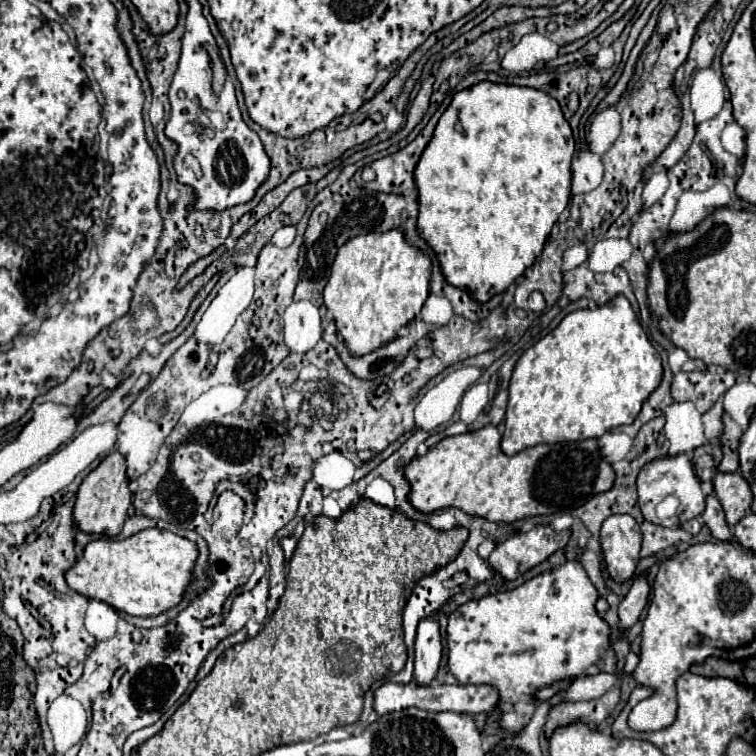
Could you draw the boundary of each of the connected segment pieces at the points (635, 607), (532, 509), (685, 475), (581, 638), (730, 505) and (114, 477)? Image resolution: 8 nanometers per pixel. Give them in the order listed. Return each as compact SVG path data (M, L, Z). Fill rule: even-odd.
M641 575L639 579L635 579L633 587L629 589L629 593L623 597L623 601L619 605L619 635L623 635L625 631L629 631L637 623L641 611L647 605L649 591L651 589L647 585L645 575Z
M487 425L483 429L445 437L435 447L427 451L423 457L415 457L405 467L405 477L411 483L411 503L423 513L431 513L445 507L457 507L469 515L479 515L487 521L503 521L513 523L517 519L533 517L533 515L551 515L557 513L569 513L587 499L595 497L597 493L605 493L615 483L615 471L613 467L603 459L597 439L585 439L577 443L561 443L561 445L535 445L529 449L523 449L515 455L505 455L499 447L501 437L495 425Z
M679 453L675 457L659 457L655 461L649 461L639 477L637 477L637 493L639 493L639 507L641 507L641 513L647 521L651 523L661 523L655 515L655 505L659 501L663 501L667 495L675 495L679 497L681 505L679 505L679 511L687 511L687 521L701 515L703 509L705 509L705 495L701 493L701 481L697 479L695 475L695 467L689 459L687 453Z
M567 561L555 571L541 573L513 591L485 595L467 601L449 615L447 645L449 645L449 671L463 685L495 685L503 697L499 711L503 713L501 725L509 731L521 731L533 711L533 691L561 679L575 679L595 675L599 671L615 671L615 655L609 641L609 625L597 615L595 603L599 593L579 561Z
M717 473L713 479L717 499L721 501L727 523L733 527L739 523L753 503L753 493L741 473Z
M119 451L109 453L97 467L91 471L79 491L77 501L73 509L75 523L85 533L99 533L107 537L115 537L123 529L123 521L127 519L127 509L131 505L133 493L129 491L129 479L127 479L127 461Z

